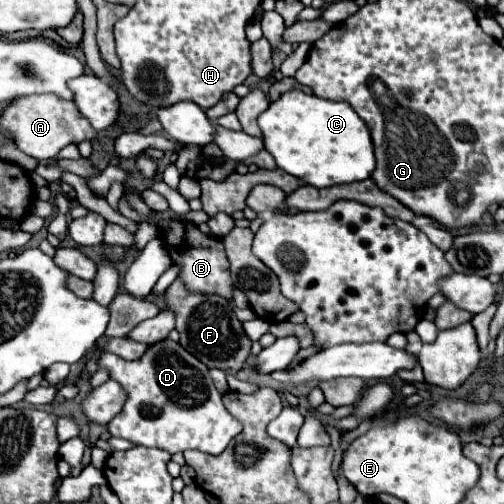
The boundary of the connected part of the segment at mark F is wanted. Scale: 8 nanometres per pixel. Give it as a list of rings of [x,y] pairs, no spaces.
[[[176,279],[166,289],[166,307],[172,309],[176,315],[176,329],[180,333],[180,345],[184,349],[188,349],[204,365],[222,369],[226,375],[236,375],[242,369],[244,361],[250,355],[252,341],[244,333],[242,323],[234,313],[234,307],[226,299],[218,295],[188,293],[184,289],[184,283]]]

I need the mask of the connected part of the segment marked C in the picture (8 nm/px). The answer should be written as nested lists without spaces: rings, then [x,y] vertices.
[[[292,89],[290,93],[284,93],[280,99],[270,103],[270,107],[258,117],[258,125],[264,137],[264,147],[274,157],[276,165],[282,171],[298,177],[302,183],[314,187],[330,187],[368,179],[374,171],[374,149],[368,127],[346,101],[336,103],[330,99],[308,95],[300,89]]]

